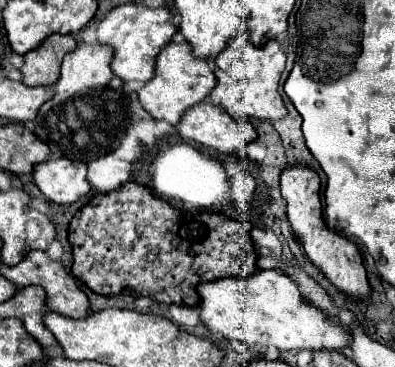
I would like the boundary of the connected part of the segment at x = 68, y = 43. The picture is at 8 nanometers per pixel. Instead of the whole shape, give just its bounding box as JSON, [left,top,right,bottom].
[21,34,77,86]

